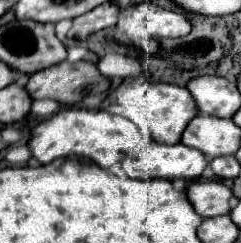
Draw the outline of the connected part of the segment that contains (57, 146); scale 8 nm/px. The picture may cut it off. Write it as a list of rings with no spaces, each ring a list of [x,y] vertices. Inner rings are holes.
[[[65,108],[31,130],[29,150],[41,164],[49,164],[63,156],[85,156],[101,168],[111,168],[135,146],[135,142],[139,142],[139,138],[139,128],[123,116],[109,114],[105,110]]]

